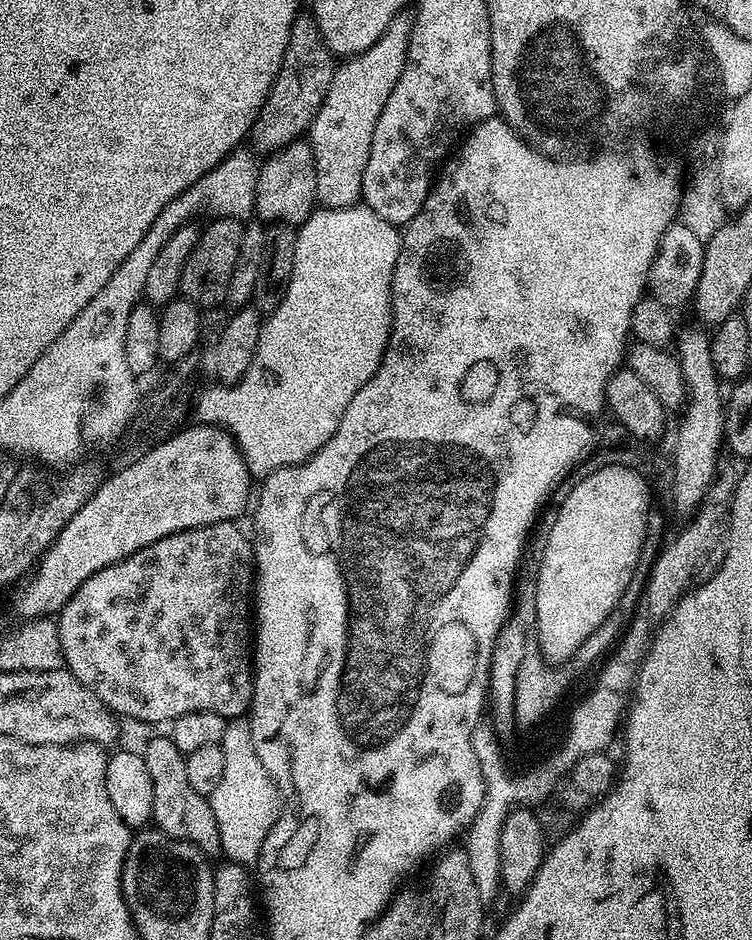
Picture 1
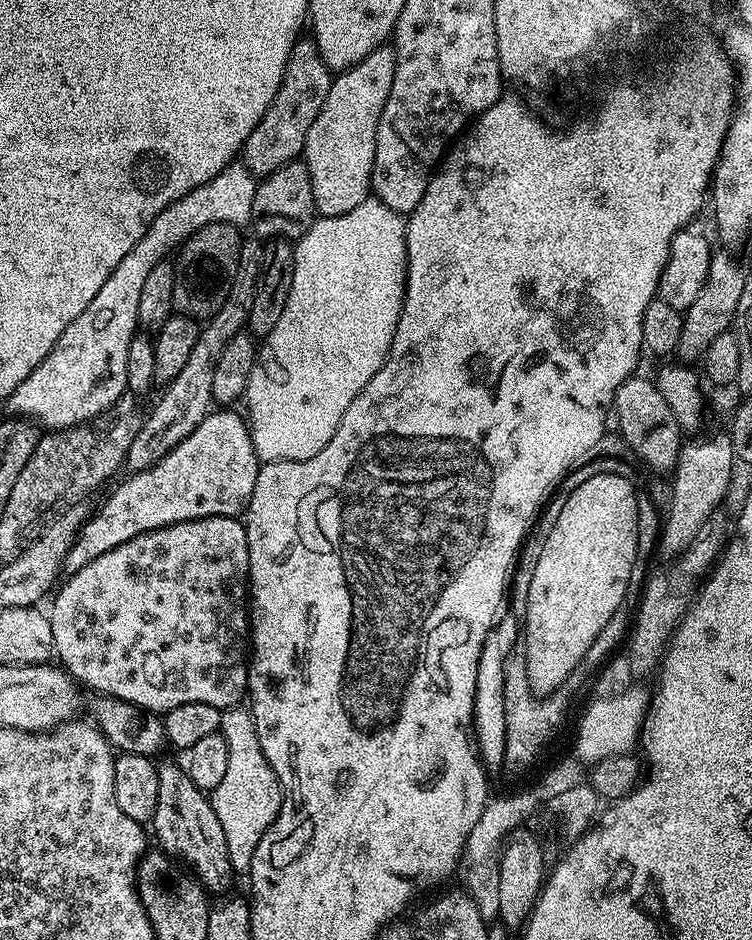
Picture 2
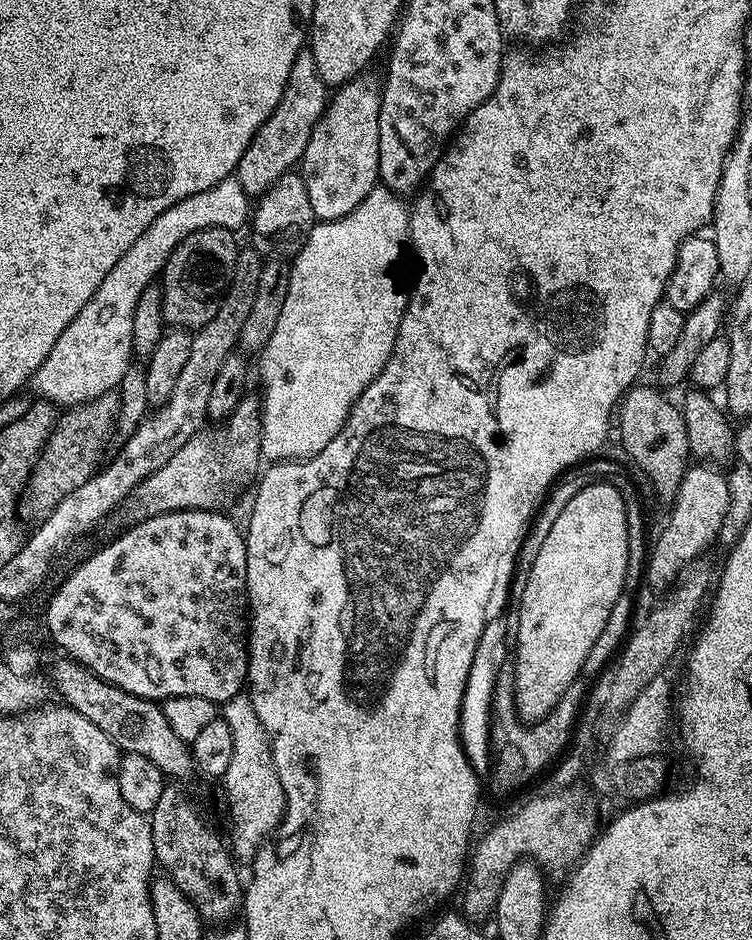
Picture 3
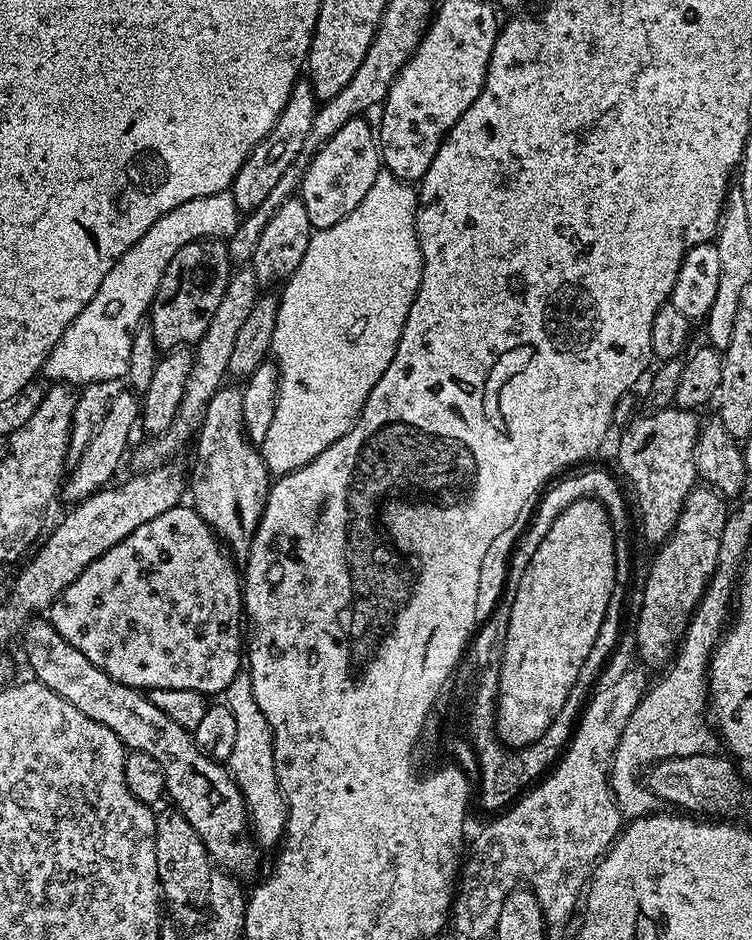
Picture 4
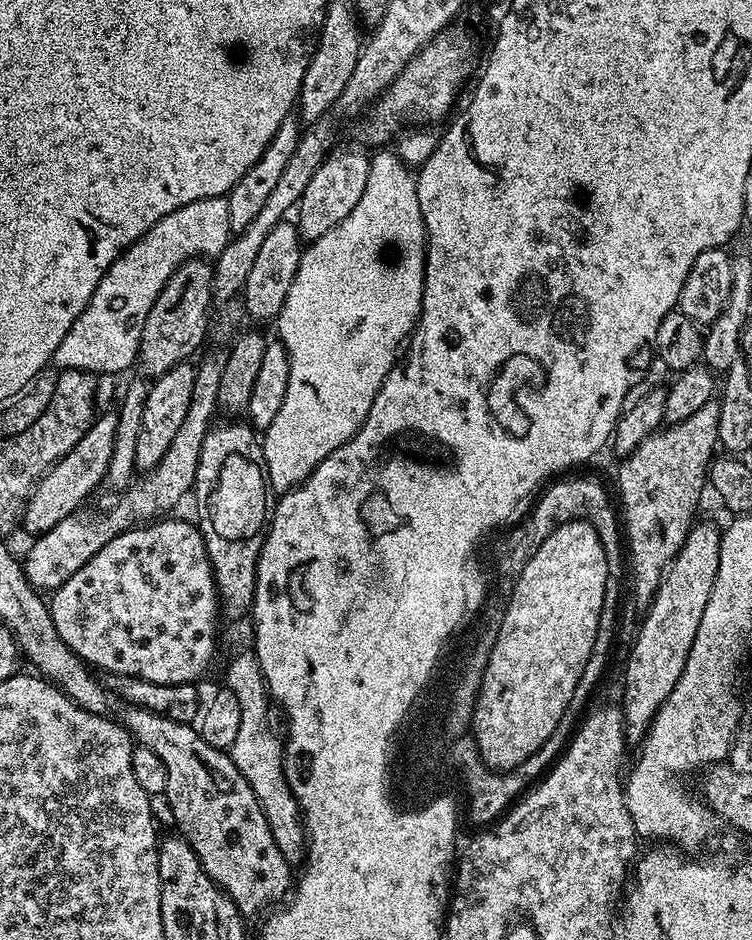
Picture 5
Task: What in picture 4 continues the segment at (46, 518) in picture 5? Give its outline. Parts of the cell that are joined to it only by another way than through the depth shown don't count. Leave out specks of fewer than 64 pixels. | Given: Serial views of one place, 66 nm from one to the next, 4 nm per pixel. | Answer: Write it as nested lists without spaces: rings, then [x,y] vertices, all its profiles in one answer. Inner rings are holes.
[[[121,390],[113,395],[106,411],[101,415],[96,430],[93,432],[86,450],[75,461],[72,468],[72,477],[65,479],[62,484],[62,496],[71,502],[79,502],[101,491],[105,486],[111,485],[120,468],[120,463],[125,463],[126,453],[129,451],[128,439],[132,436],[132,427],[137,427],[142,416],[142,404],[137,393],[131,390]]]

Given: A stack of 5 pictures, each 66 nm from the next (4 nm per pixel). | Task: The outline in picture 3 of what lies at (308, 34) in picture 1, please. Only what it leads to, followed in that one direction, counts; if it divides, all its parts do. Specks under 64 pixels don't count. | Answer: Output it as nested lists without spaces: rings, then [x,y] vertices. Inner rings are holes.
[[[311,51],[298,53],[294,58],[294,66],[290,66],[290,78],[286,78],[286,90],[282,90],[282,98],[278,98],[278,106],[274,106],[274,114],[262,122],[258,134],[254,134],[250,146],[246,146],[246,154],[242,154],[236,167],[234,178],[240,183],[241,193],[245,197],[263,196],[274,181],[299,165],[310,142],[310,134],[314,134],[329,99],[330,89],[318,74],[318,66],[314,66]]]

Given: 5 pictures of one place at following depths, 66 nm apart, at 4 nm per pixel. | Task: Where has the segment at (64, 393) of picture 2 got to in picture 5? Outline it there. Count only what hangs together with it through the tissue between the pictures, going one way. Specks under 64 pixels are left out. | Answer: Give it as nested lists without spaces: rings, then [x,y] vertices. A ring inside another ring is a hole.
[[[222,196],[190,202],[154,222],[145,236],[139,236],[108,267],[84,313],[76,319],[66,338],[62,338],[58,350],[54,350],[51,363],[60,370],[77,368],[93,374],[116,374],[112,372],[124,372],[131,364],[133,367],[134,349],[140,343],[139,333],[146,314],[150,314],[150,306],[154,306],[170,274],[187,260],[217,258],[233,236],[228,201]]]

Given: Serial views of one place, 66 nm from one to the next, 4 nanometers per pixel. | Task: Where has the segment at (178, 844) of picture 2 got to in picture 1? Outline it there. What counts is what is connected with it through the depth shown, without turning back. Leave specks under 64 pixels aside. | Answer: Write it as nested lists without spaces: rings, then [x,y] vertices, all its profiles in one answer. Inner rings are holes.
[[[171,735],[152,736],[142,747],[146,770],[150,773],[150,782],[154,782],[154,810],[152,820],[155,827],[179,840],[198,846],[206,854],[215,853],[220,847],[218,822],[214,822],[214,810],[209,797],[198,794],[190,787],[186,775],[186,754],[174,746]]]

